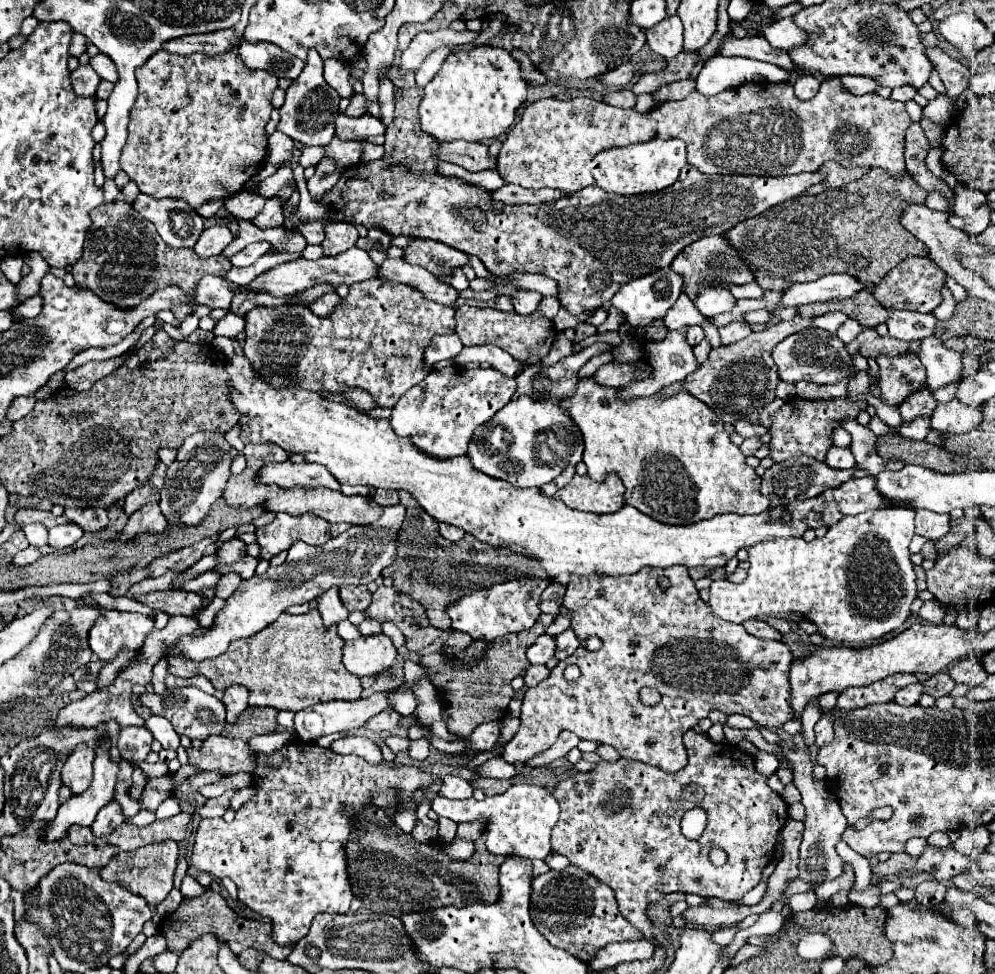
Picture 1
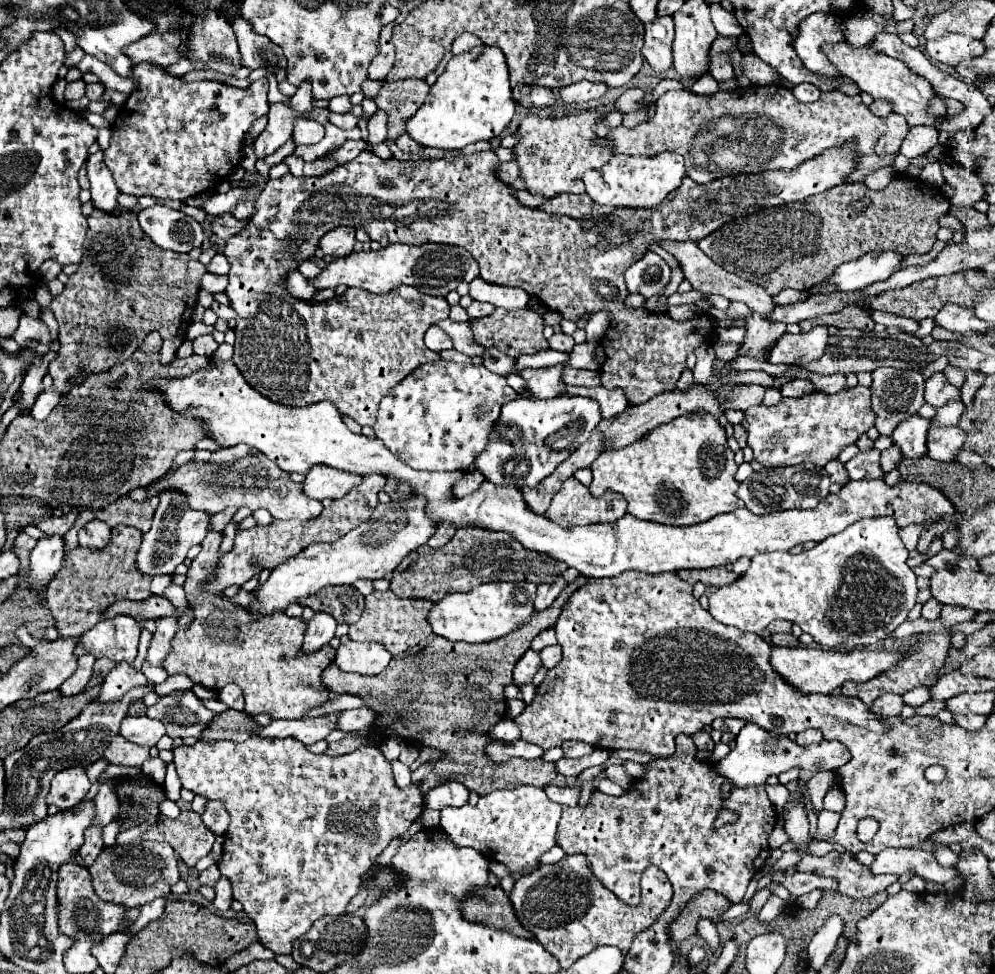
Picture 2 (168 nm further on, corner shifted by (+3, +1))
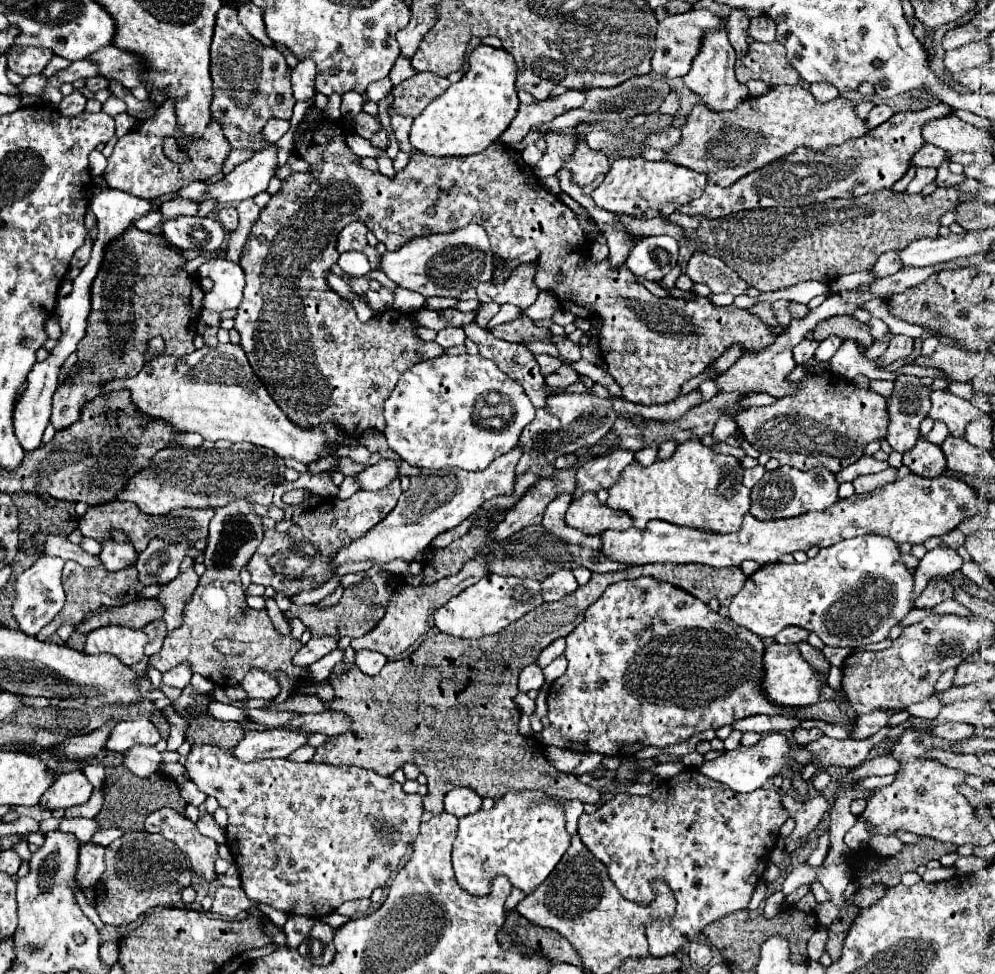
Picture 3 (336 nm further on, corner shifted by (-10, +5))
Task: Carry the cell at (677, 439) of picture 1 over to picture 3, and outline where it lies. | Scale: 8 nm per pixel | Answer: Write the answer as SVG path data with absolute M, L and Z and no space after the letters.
M689 438L677 446L671 458L667 460L655 460L651 466L641 466L637 460L631 462L625 470L621 470L619 480L609 488L609 500L607 504L611 508L627 510L633 516L633 524L637 528L645 528L649 520L667 520L671 524L679 526L691 526L701 530L713 530L713 532L735 532L743 516L749 512L751 498L749 488L743 486L743 466L735 456L719 454L711 446L705 446L701 438Z

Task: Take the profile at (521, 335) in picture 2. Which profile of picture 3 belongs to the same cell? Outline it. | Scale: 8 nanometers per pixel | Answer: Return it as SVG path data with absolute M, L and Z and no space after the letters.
M521 314L519 318L515 318L513 322L507 324L499 324L491 330L491 334L495 338L507 340L507 342L519 342L519 344L527 344L531 340L541 340L541 342L551 342L551 330L549 328L539 328L529 316Z

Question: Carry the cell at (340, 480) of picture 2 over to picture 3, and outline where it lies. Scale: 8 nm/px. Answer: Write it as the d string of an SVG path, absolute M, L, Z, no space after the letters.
M381 460L373 466L367 466L365 470L361 470L359 474L355 474L353 478L361 484L361 490L379 490L391 484L391 480L395 480L399 464L393 460Z

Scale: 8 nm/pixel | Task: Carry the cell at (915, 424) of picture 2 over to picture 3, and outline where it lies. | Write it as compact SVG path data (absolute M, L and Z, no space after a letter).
M925 436L917 440L917 444L903 454L903 464L919 476L939 476L945 470L945 454L937 444L931 444Z

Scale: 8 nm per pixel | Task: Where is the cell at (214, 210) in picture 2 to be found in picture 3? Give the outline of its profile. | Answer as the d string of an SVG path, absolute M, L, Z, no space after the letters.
M175 198L175 200L163 202L163 204L161 204L163 220L173 218L173 216L179 216L179 214L197 214L197 212L199 212L199 206L201 206L201 204L197 204L197 202L193 202L193 200L187 200L187 198Z

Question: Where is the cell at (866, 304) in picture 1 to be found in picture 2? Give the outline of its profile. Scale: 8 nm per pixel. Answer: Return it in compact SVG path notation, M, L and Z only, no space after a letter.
M846 306L840 312L816 316L810 320L802 320L800 328L802 332L810 332L814 326L836 326L836 328L856 328L862 332L870 332L874 328L872 318L866 314L864 308L858 306Z

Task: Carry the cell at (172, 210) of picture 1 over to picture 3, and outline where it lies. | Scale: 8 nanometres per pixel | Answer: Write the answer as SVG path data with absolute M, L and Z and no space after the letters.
M177 216L161 224L163 236L179 250L219 250L225 240L223 226L213 218L199 216Z

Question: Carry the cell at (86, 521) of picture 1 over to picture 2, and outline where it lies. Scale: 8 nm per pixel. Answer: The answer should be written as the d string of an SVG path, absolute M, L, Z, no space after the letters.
M92 520L78 530L80 546L90 548L90 550L106 548L110 544L110 536L112 536L112 528L100 520Z

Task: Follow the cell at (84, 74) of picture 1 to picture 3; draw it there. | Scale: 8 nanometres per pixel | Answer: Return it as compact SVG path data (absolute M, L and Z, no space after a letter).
M73 90L69 96L65 96L61 100L61 104L57 106L61 114L67 114L67 116L75 116L75 114L81 114L85 110L85 94L81 90Z

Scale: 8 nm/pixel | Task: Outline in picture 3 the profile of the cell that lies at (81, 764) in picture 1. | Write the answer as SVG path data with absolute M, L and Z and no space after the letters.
M81 770L63 772L57 776L57 780L49 786L47 794L41 798L41 806L47 806L51 810L55 808L71 808L85 804L93 792L93 784L87 780L87 776Z

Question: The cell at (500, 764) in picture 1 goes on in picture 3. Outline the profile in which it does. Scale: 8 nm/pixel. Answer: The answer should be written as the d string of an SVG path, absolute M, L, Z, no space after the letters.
M191 746L189 762L185 762L189 778L195 782L199 790L203 790L209 796L215 796L219 806L223 806L229 812L229 824L227 824L227 846L231 848L231 854L235 858L235 864L241 874L241 888L245 890L247 898L253 902L263 902L275 910L281 910L289 916L309 916L309 918L323 918L331 912L335 912L343 902L347 900L359 900L369 898L371 892L377 886L383 886L389 876L397 870L401 864L401 856L405 856L407 848L413 844L415 836L419 834L421 816L423 816L423 798L419 794L405 794L401 784L393 776L381 776L373 770L359 768L359 766L329 766L323 762L293 762L289 758L277 758L277 760L253 760L243 762L237 756L233 756L229 750L219 746Z

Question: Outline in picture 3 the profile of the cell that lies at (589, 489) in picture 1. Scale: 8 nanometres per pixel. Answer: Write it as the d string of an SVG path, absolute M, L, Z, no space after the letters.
M585 492L581 498L573 498L565 512L565 522L571 528L583 530L585 534L601 534L609 528L627 530L633 526L631 514L601 504L595 492Z

